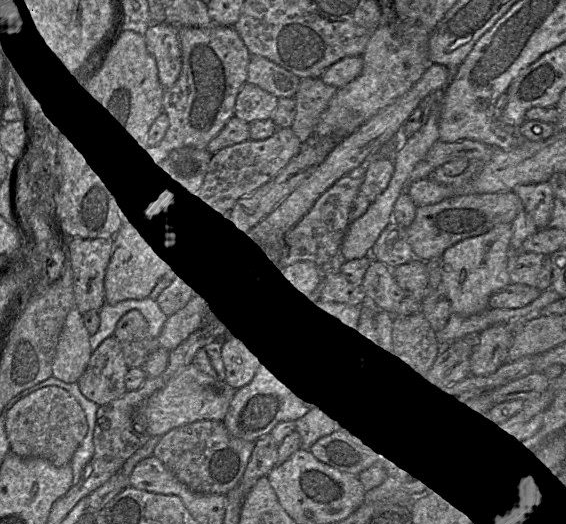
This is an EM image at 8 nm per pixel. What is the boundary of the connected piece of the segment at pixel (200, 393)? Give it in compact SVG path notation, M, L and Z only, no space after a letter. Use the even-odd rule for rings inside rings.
M189 364L135 409L135 429L151 437L162 437L170 430L196 421L223 421L235 392L236 389L224 380L205 374Z

